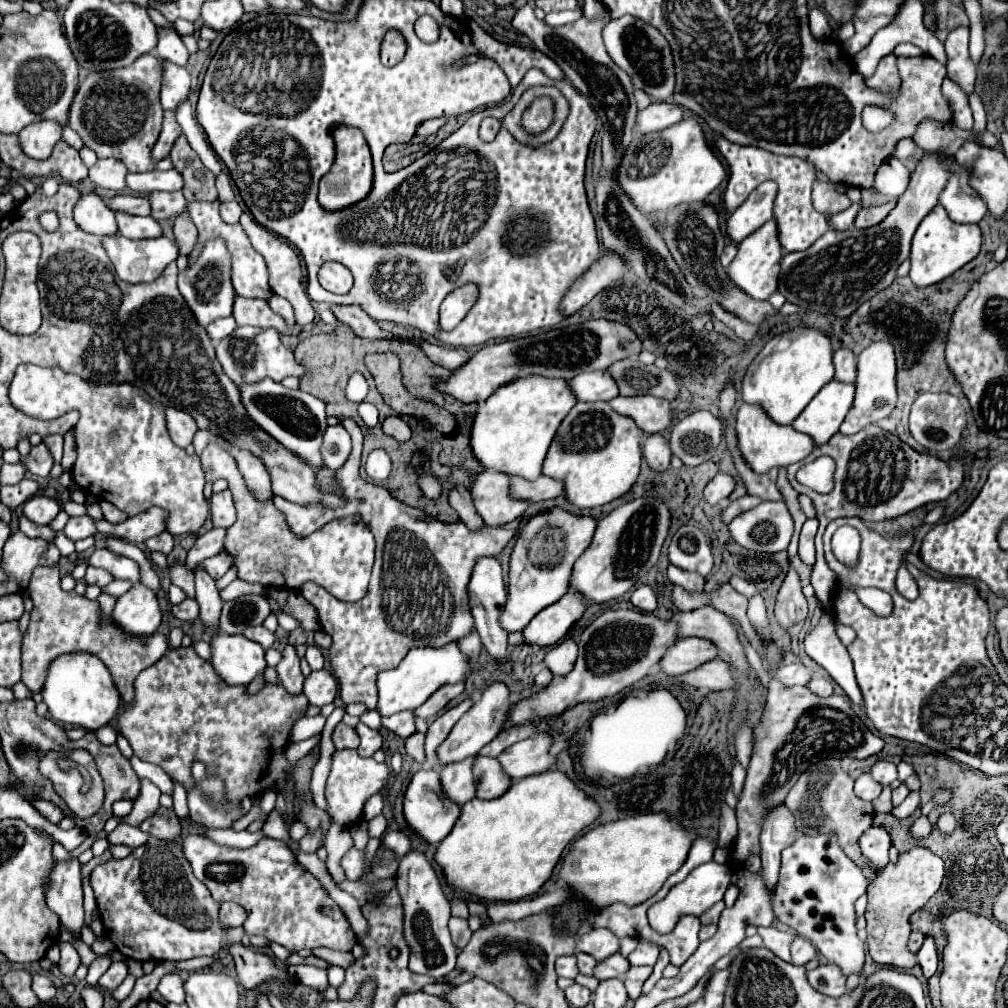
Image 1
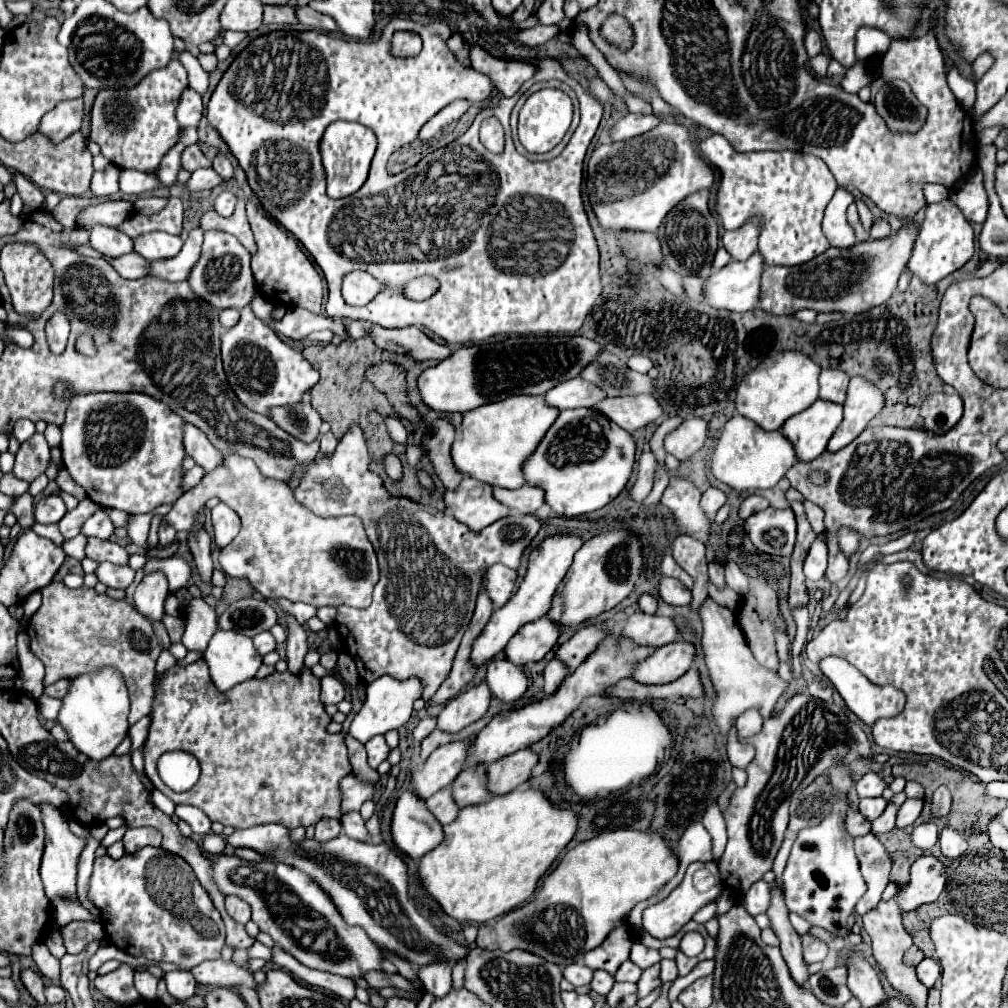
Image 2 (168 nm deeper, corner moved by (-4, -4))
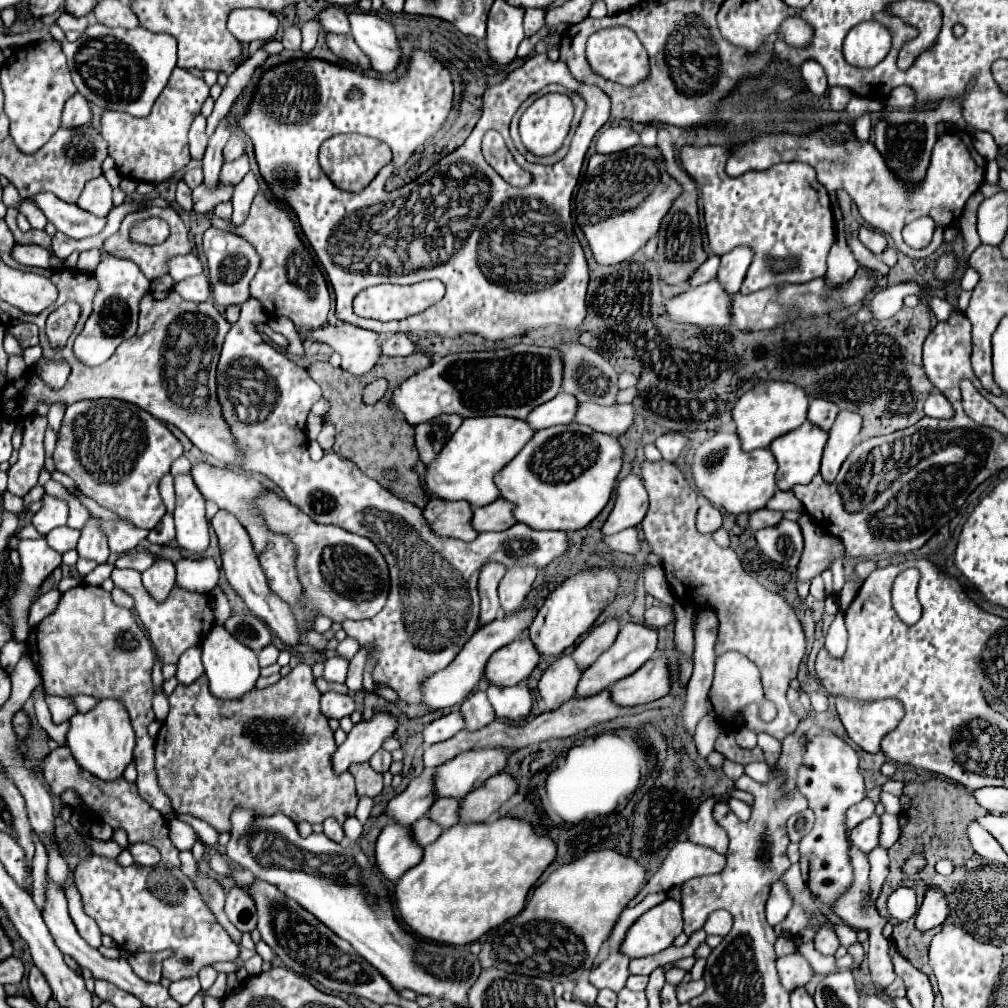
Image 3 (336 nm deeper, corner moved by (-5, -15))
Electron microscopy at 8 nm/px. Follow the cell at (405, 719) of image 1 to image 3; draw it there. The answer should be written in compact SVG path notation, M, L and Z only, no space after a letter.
M452 710L450 714L434 720L432 724L428 724L424 728L424 744L430 746L430 744L436 744L436 742L444 742L464 728L466 728L466 722L462 720L462 712Z

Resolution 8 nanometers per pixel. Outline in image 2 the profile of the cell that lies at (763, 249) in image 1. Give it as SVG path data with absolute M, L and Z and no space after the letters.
M753 253L747 261L731 261L705 281L705 299L715 309L749 311L761 295L761 273L765 261Z

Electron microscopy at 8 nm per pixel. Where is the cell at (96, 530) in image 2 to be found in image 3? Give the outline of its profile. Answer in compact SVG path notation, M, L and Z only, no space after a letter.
M102 522L102 528L108 536L110 550L116 554L126 554L134 550L138 542L148 536L148 530L128 526L126 522Z

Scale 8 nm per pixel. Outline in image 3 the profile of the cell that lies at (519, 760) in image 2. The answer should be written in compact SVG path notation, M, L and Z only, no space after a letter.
M506 772L488 778L480 788L468 792L460 800L460 822L486 822L500 808L500 804L504 804L516 790L516 780Z

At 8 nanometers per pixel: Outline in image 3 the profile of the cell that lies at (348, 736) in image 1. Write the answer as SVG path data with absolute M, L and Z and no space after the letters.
M352 764L350 774L356 778L358 796L378 796L382 792L382 774L372 770L370 764Z

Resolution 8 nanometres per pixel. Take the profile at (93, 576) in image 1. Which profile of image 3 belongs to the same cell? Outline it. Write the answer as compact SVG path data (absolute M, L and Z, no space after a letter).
M114 568L112 580L118 588L132 594L132 598L136 602L134 608L136 608L138 620L142 624L152 624L152 630L146 630L146 634L148 634L148 638L156 650L156 656L162 660L162 664L176 664L178 658L188 648L202 644L202 640L214 628L214 612L212 612L210 596L206 592L190 592L190 590L184 590L180 586L174 586L170 596L162 604L156 604L156 600L146 592L138 570Z

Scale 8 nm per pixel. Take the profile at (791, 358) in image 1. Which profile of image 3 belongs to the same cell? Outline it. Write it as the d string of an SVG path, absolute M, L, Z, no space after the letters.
M774 380L754 386L732 408L732 418L736 422L736 434L740 438L742 450L750 452L756 448L768 448L772 440L804 424L806 412L808 412L808 396L800 386L788 382L774 382Z

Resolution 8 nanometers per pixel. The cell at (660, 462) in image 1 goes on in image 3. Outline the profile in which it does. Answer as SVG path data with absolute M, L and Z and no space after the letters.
M628 474L616 486L616 502L602 526L602 534L616 534L638 526L648 510L648 492L636 474Z

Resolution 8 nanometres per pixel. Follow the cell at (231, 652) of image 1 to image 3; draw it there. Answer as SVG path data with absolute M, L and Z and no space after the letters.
M214 626L214 630L202 642L202 664L210 680L210 692L222 700L242 698L246 692L254 688L260 676L256 652L234 640L234 636L230 636L230 632L226 632L224 626Z

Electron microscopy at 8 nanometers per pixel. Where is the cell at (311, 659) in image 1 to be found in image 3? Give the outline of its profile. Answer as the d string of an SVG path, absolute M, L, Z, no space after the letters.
M328 658L324 668L324 678L328 682L344 682L348 672L348 662L342 658Z

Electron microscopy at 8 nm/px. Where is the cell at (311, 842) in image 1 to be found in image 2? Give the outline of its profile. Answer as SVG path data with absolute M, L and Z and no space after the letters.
M321 819L317 825L315 825L315 841L317 843L325 843L325 841L329 841L329 839L333 839L333 837L339 837L341 835L341 823L337 821L337 819Z

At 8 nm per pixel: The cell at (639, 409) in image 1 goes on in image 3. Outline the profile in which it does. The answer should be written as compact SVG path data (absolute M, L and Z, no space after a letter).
M592 402L578 404L578 412L574 422L586 424L596 432L620 436L632 426L634 420L634 406L632 404L612 404L612 406L598 406Z

